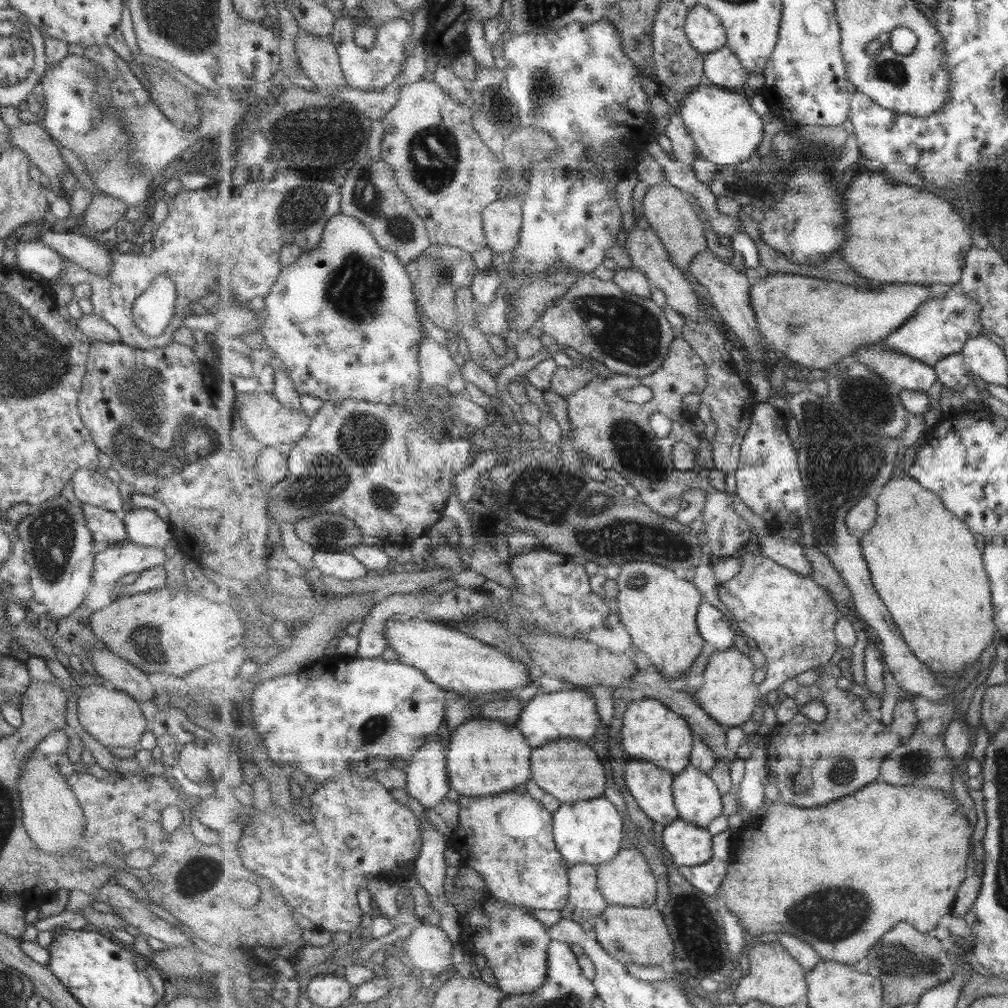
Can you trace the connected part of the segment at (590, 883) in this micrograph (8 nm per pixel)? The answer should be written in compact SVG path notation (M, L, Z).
M593 864L570 867L570 901L561 911L562 918L593 925L611 905L599 890L598 869Z

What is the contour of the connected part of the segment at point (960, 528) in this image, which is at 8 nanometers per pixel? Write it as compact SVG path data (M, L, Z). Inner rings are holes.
M908 477L891 479L876 501L877 522L860 538L874 587L898 623L911 650L931 670L943 674L965 672L983 654L983 650L993 644L995 632L1000 632L994 621L993 594L984 565L984 551L977 548L970 526L953 514L938 494L927 490L917 480Z

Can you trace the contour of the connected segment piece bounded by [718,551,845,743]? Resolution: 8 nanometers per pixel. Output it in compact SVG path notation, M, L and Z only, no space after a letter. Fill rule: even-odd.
M743 551L739 560L742 564L739 574L718 584L718 596L720 602L734 614L745 637L757 641L767 662L766 679L759 686L764 719L757 732L767 743L779 724L770 695L786 680L827 665L841 648L834 628L845 609L812 576L789 570L761 552L753 554Z

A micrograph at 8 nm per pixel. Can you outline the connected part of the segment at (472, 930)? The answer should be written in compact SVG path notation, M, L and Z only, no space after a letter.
M474 895L474 905L470 909L459 914L459 924L463 924L463 934L459 936L465 951L477 955L483 955L487 959L488 967L493 970L497 984L507 995L531 994L539 990L546 983L548 975L548 951L552 941L548 929L533 918L530 914L532 908L523 905L513 904L507 901L499 901L494 898L484 898L482 895Z

